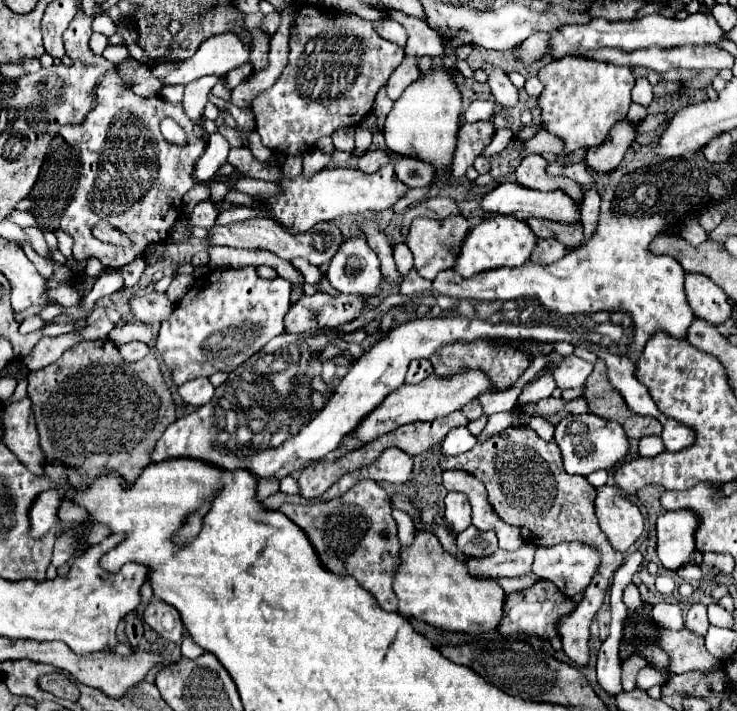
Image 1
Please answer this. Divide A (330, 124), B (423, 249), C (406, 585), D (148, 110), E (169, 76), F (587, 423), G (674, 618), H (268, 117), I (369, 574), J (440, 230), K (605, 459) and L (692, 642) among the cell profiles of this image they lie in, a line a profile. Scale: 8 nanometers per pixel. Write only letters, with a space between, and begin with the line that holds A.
A H
B J
C
D
E
F K
G
I
L

